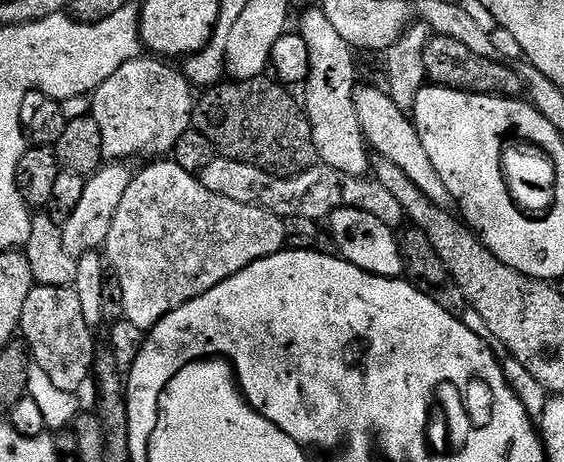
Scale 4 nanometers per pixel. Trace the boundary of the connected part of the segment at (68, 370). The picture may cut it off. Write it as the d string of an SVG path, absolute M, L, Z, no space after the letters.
M38 285L29 293L29 298L25 299L24 310L22 311L22 323L20 332L32 356L34 364L37 364L45 374L52 380L54 386L61 391L78 394L80 388L90 380L94 370L95 354L97 344L93 339L93 329L85 323L83 310L79 296L72 286L65 288L49 287L48 285Z

